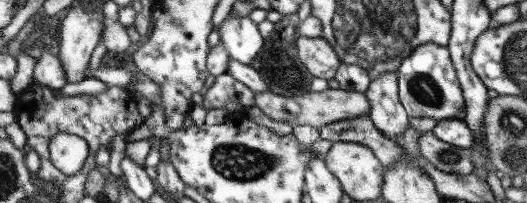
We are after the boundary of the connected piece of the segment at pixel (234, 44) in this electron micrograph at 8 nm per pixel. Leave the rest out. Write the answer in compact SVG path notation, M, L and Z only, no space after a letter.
M227 16L218 26L219 44L224 47L230 59L241 62L246 66L252 64L254 55L262 48L263 37L247 17Z

